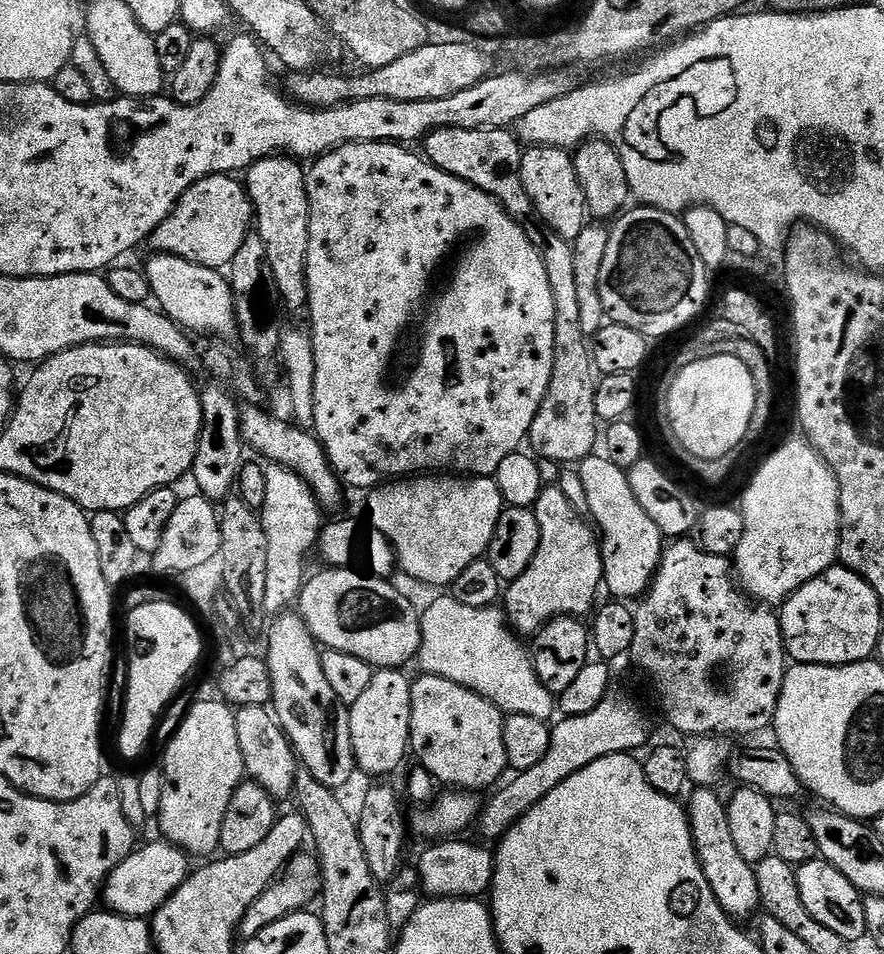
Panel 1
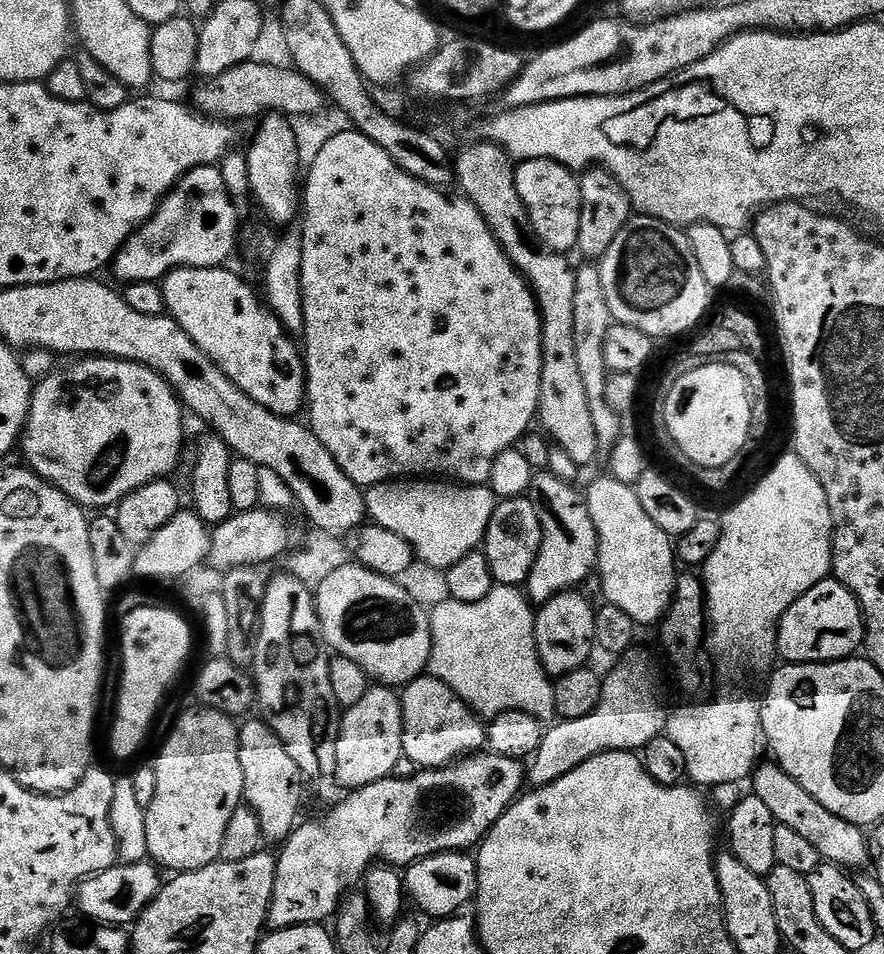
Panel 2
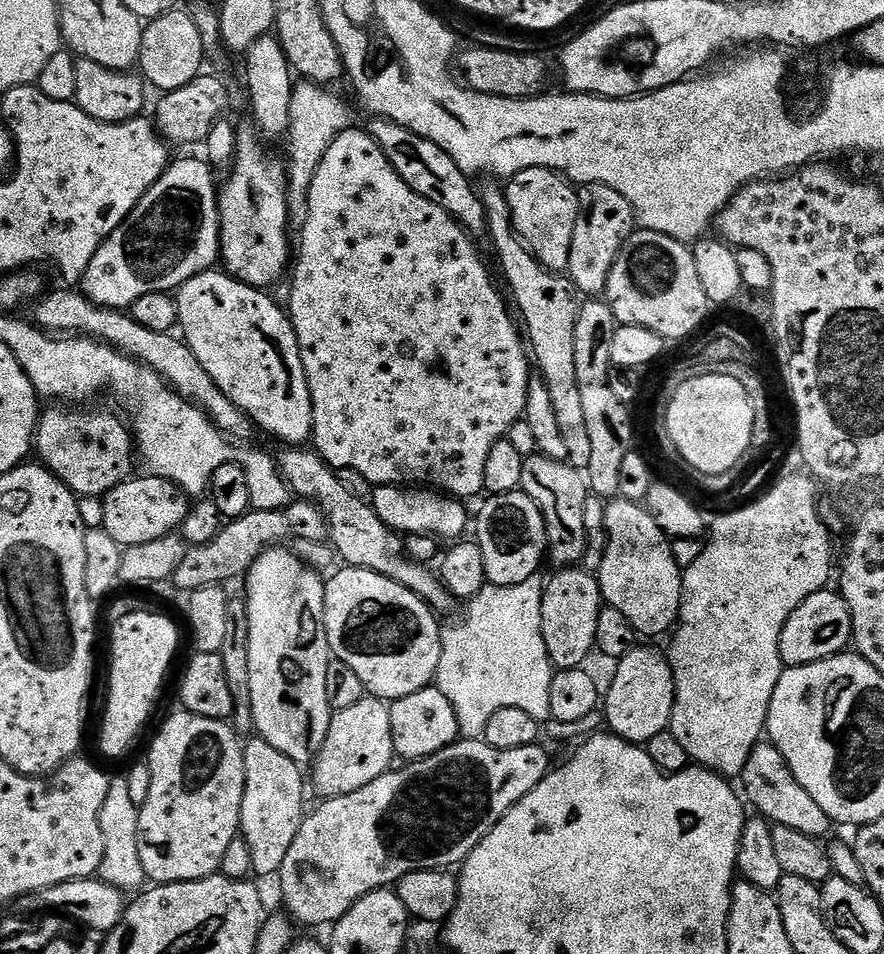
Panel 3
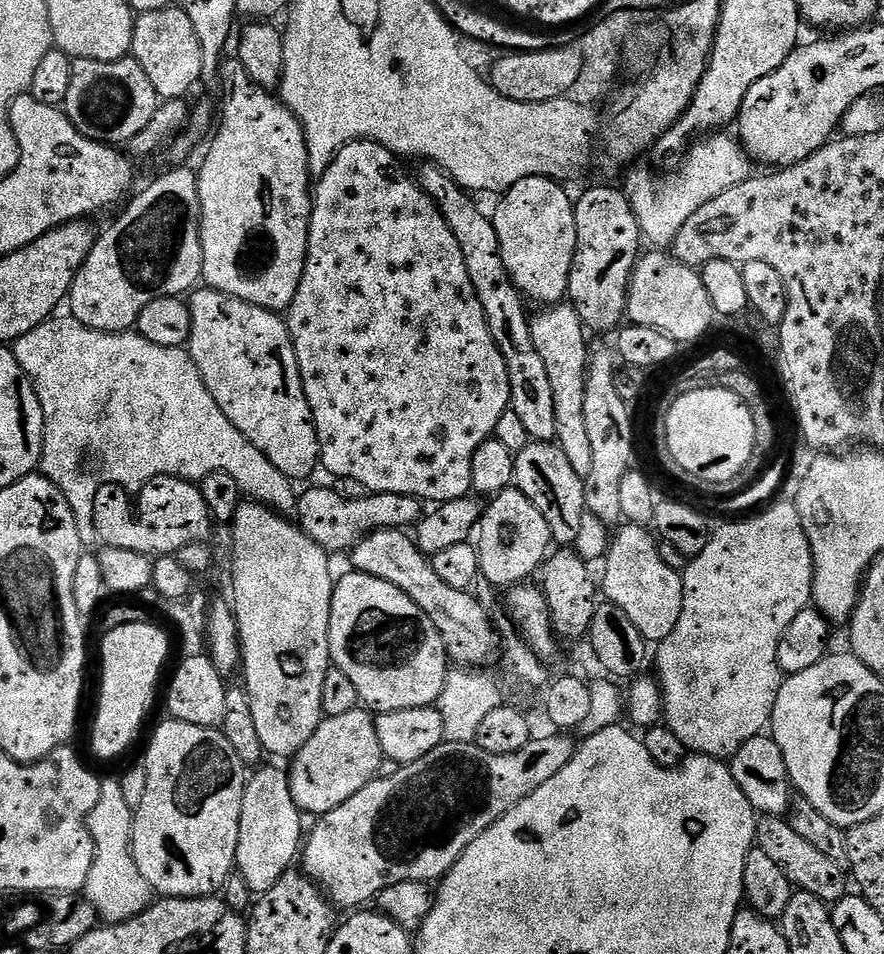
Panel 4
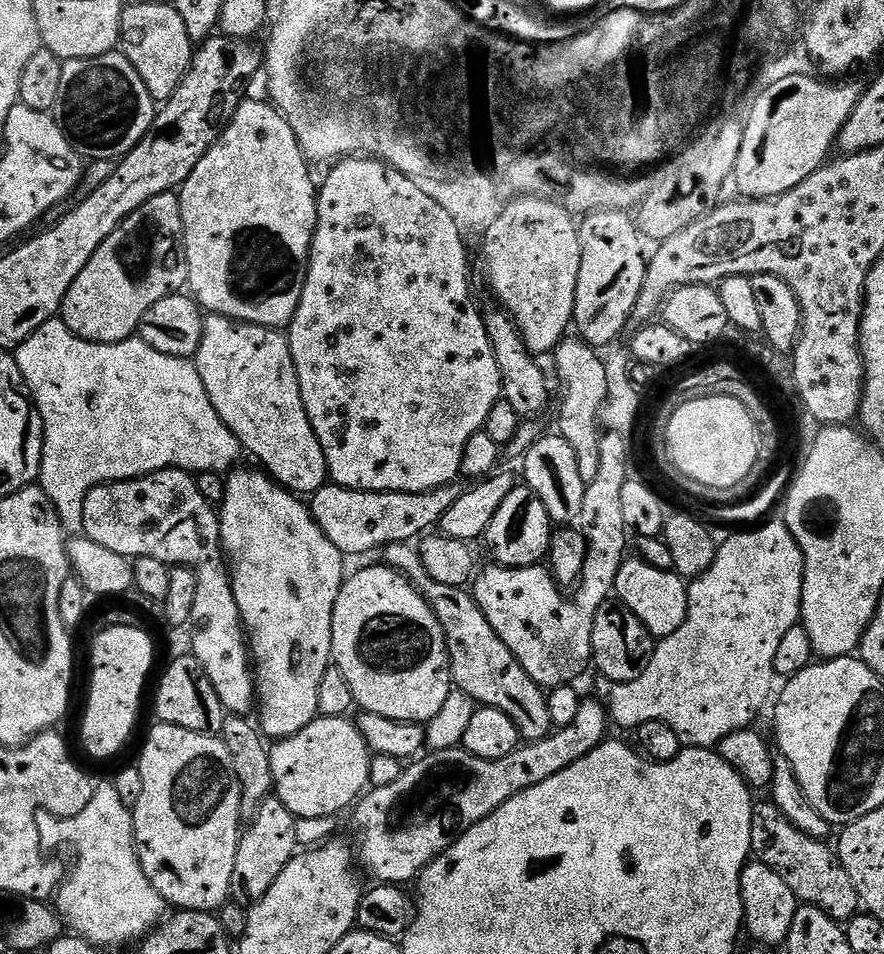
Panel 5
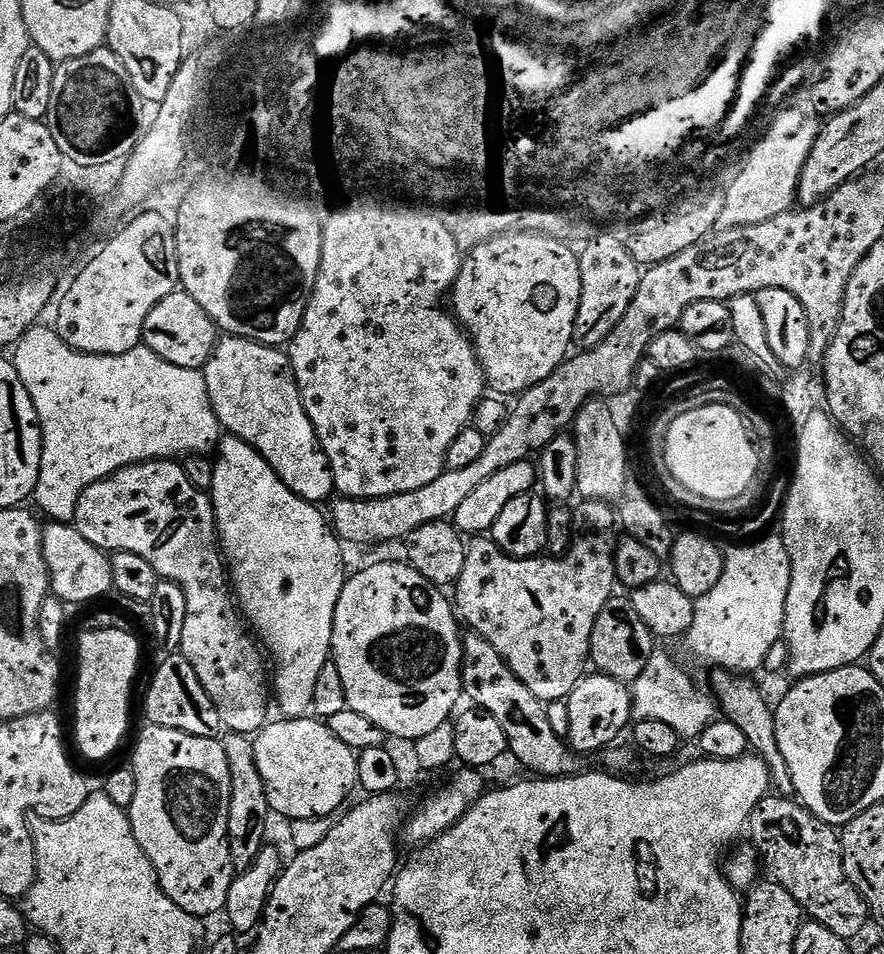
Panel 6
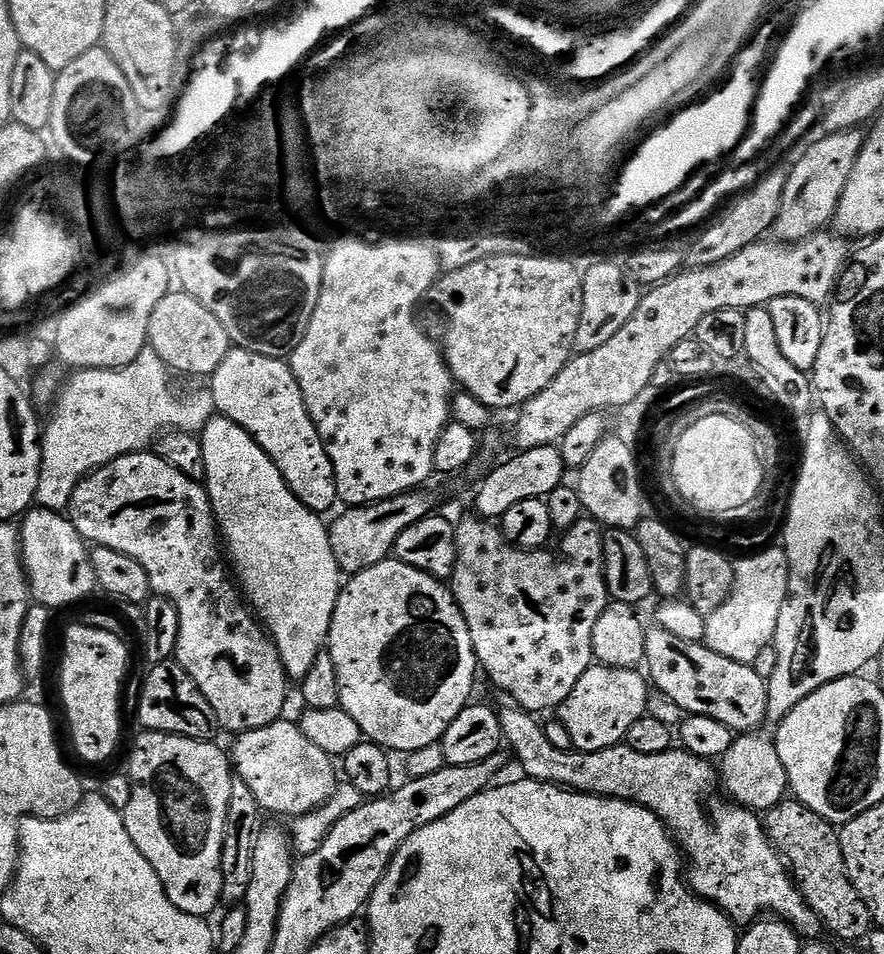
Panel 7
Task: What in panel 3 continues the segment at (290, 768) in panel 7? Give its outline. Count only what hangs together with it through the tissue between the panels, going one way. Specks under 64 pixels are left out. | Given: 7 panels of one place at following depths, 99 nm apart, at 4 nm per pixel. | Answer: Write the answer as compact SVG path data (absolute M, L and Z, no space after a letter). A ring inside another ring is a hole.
M365 694L362 702L332 713L330 730L322 750L316 756L310 780L316 783L317 790L324 798L354 794L354 790L362 790L362 786L370 786L387 777L387 766L395 754L396 747L390 730L390 707L385 701Z

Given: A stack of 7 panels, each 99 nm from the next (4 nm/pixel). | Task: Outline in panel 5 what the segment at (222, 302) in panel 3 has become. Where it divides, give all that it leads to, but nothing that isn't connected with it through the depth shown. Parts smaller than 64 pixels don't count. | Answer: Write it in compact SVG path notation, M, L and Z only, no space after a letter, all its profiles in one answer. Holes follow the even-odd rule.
M209 315L194 363L218 418L226 422L247 455L260 459L259 467L280 487L308 498L329 483L326 454L302 406L294 358L283 331Z

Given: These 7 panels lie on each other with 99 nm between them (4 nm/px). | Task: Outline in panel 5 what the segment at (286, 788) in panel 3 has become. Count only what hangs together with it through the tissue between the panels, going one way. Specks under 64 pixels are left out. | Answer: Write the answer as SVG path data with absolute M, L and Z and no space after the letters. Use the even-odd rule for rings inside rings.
M270 798L262 802L258 814L247 825L246 831L240 837L238 854L234 858L234 878L232 879L231 899L236 902L243 901L244 892L249 896L249 901L261 900L274 886L274 878L286 870L286 866L297 855L298 845L295 836L296 817L282 806L282 802Z

